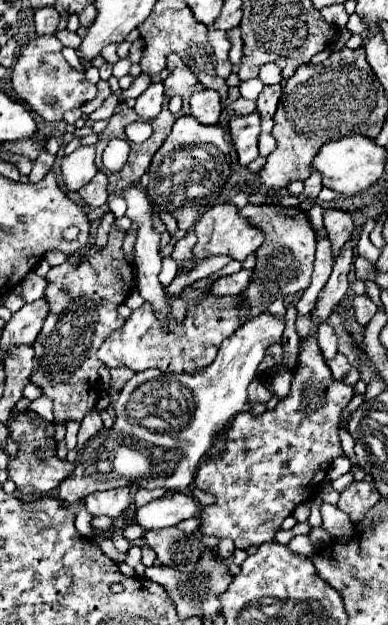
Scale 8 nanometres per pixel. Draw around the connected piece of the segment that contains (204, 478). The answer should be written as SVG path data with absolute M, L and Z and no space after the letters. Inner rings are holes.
M311 333L305 339L301 339L299 359L291 381L291 393L283 397L275 409L265 411L261 415L241 411L229 427L227 453L217 461L207 459L205 463L201 463L195 477L195 487L217 497L213 505L201 509L201 533L229 537L233 539L237 549L247 549L249 545L273 541L275 533L281 529L283 519L289 517L299 503L305 503L315 497L317 487L323 483L333 459L345 455L341 449L337 429L341 411L349 405L353 395L353 387L333 379L331 369L327 367L327 361L323 359L323 353L317 345L317 333Z

